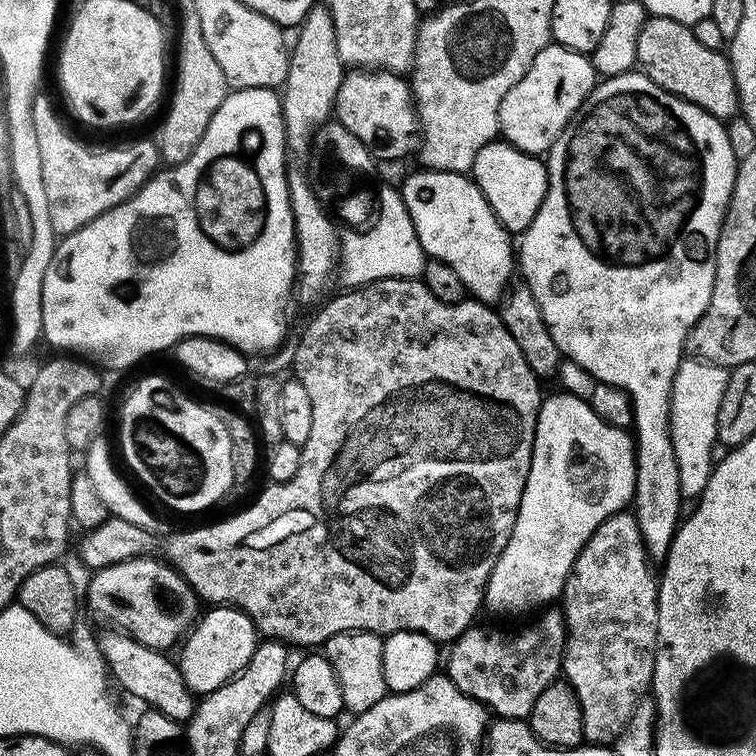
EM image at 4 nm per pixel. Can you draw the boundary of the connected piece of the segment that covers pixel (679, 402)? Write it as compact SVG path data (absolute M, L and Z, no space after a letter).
M699 358L681 359L672 379L669 432L678 464L679 490L683 499L697 499L706 488L714 467L712 448L717 441L718 409L729 381L729 369Z

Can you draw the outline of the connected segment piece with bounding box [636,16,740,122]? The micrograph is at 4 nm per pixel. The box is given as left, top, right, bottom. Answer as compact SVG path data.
M648 16L642 34L638 34L636 62L644 75L662 86L662 90L686 102L694 102L694 106L719 120L728 122L732 115L737 115L740 95L736 92L731 59L723 51L706 50L706 46L694 38L689 25L674 22L674 18Z

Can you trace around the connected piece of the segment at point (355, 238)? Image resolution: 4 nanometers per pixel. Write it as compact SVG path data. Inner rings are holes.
M381 187L378 192L378 207L374 219L369 227L363 230L348 230L339 237L340 258L338 261L338 280L348 288L358 288L362 284L369 284L375 280L385 280L395 276L407 276L416 278L423 273L424 247L418 242L418 234L414 230L414 222L410 222L410 214L404 205L404 199L400 197L399 187Z

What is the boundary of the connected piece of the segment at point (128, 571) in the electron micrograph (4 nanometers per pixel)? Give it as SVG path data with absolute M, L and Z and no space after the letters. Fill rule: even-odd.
M147 555L134 556L126 562L118 562L111 564L109 568L93 571L92 581L88 584L88 604L102 619L112 623L109 625L115 626L121 632L127 632L138 642L151 648L168 650L171 644L179 645L185 633L193 627L198 616L198 611L196 612L198 597L175 568L169 566L163 559L148 559L152 558Z

